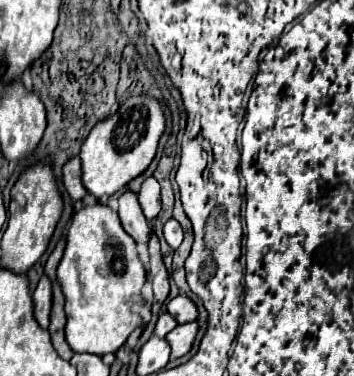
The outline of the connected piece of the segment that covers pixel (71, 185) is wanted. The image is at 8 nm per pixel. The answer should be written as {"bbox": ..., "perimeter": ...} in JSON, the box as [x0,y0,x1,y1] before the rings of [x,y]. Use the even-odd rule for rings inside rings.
{"bbox":[62,157,88,201],"perimeter":[[[80,157],[70,159],[70,161],[64,165],[64,169],[62,169],[64,187],[66,187],[66,191],[70,193],[70,197],[72,197],[74,201],[82,201],[82,199],[88,195],[88,191],[86,191],[84,185],[82,185],[80,173],[82,173],[82,171],[80,171]]]}

